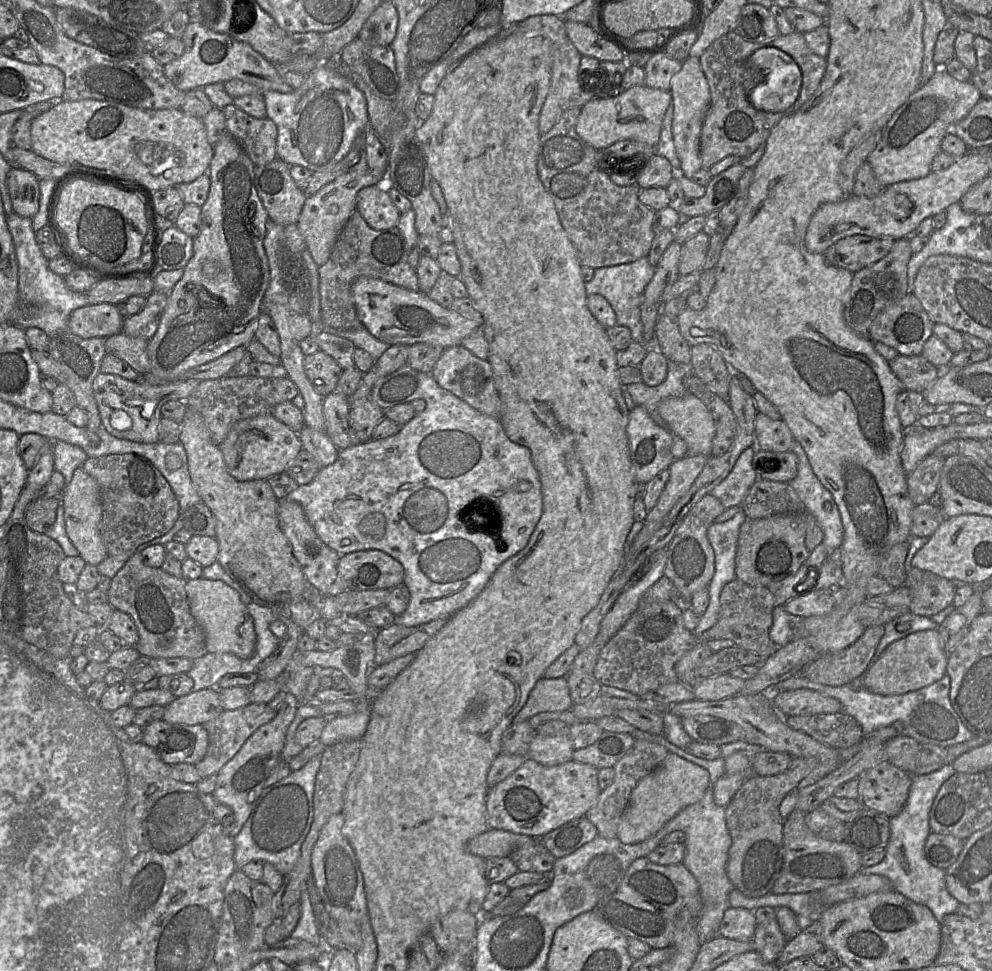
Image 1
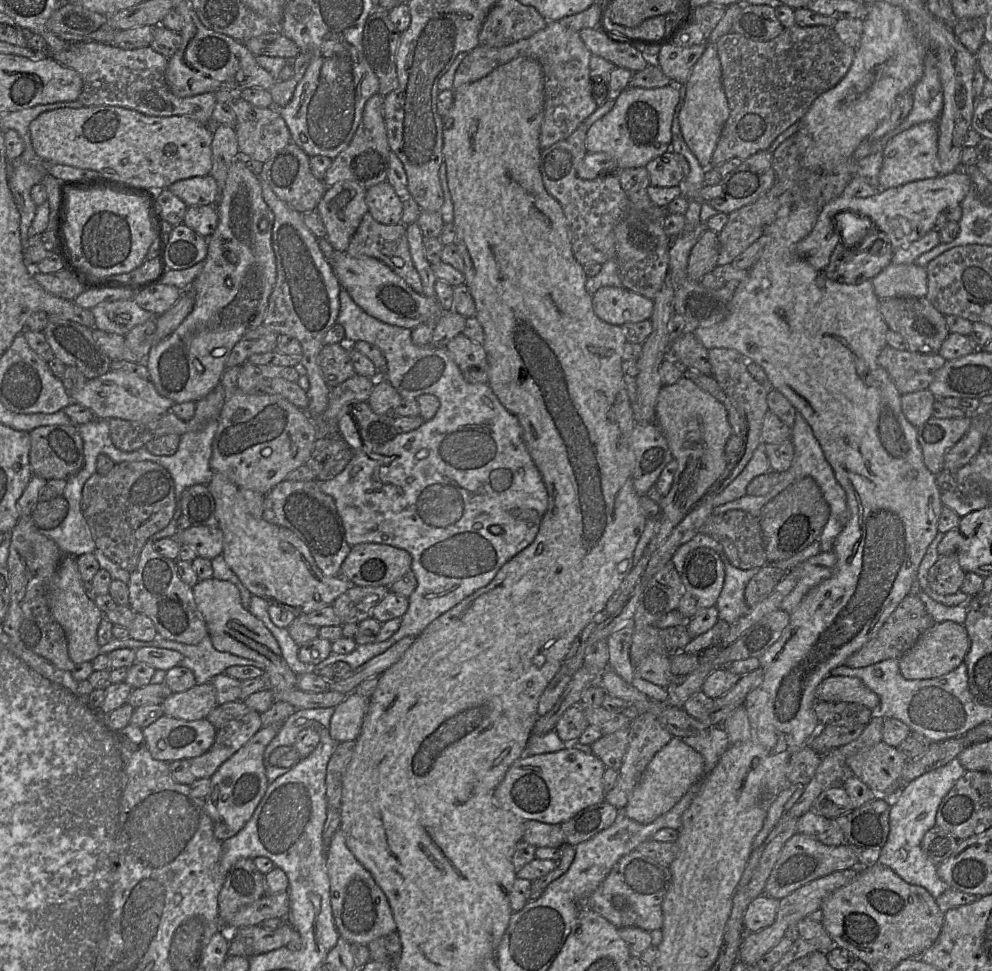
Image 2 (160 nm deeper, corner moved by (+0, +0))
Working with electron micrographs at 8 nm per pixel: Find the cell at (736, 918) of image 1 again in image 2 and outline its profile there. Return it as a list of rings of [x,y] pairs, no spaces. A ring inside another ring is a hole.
[[[764,893],[753,899],[743,916],[744,935],[767,928],[776,919],[779,900]]]

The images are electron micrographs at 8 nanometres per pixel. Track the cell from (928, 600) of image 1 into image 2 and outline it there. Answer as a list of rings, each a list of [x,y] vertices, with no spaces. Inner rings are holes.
[[[956,555],[940,556],[927,573],[927,580],[933,592],[939,595],[957,593],[964,581],[965,572]]]

